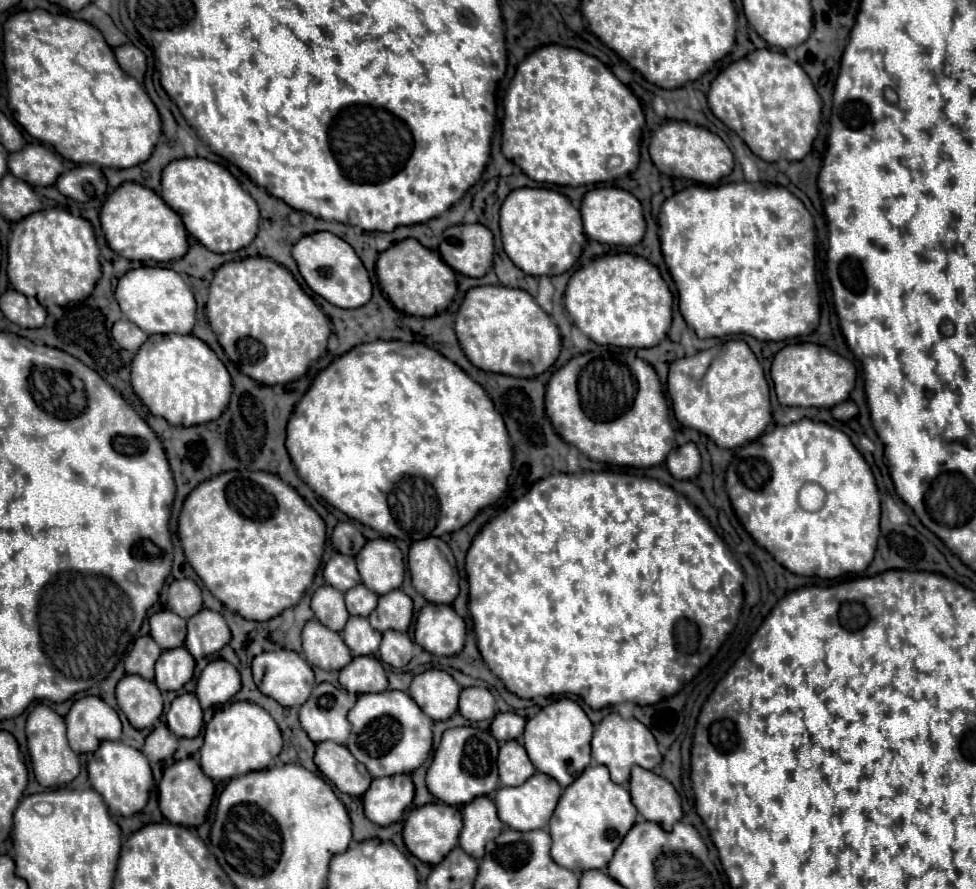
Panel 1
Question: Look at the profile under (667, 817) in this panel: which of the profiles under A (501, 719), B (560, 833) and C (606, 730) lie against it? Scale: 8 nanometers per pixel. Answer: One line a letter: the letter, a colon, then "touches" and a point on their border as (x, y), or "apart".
A: apart
B: touches (632, 800)
C: touches (640, 767)

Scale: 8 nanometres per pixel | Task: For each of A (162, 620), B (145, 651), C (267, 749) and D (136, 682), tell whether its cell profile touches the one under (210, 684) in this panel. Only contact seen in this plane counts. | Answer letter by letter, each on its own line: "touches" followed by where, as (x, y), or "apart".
A: apart
B: apart
C: touches (223, 705)
D: apart

